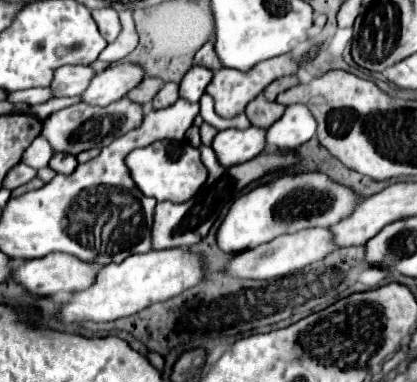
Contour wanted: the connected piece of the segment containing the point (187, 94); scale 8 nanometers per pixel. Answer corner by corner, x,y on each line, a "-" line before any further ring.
192,66
180,82
180,96
190,102
198,102
210,80
212,80
212,72
208,68

